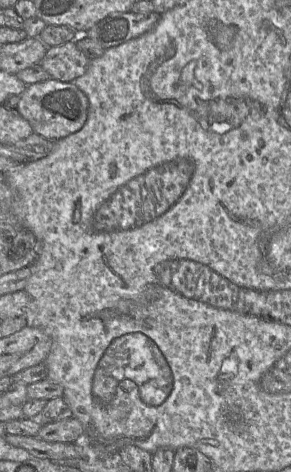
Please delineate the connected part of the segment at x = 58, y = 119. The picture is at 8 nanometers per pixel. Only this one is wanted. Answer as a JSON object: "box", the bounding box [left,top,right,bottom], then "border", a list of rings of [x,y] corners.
{"box":[17,78,88,141],"border":[[[49,78],[27,85],[21,94],[17,110],[33,128],[33,131],[52,141],[58,141],[83,128],[88,119],[88,97],[73,82]]]}

